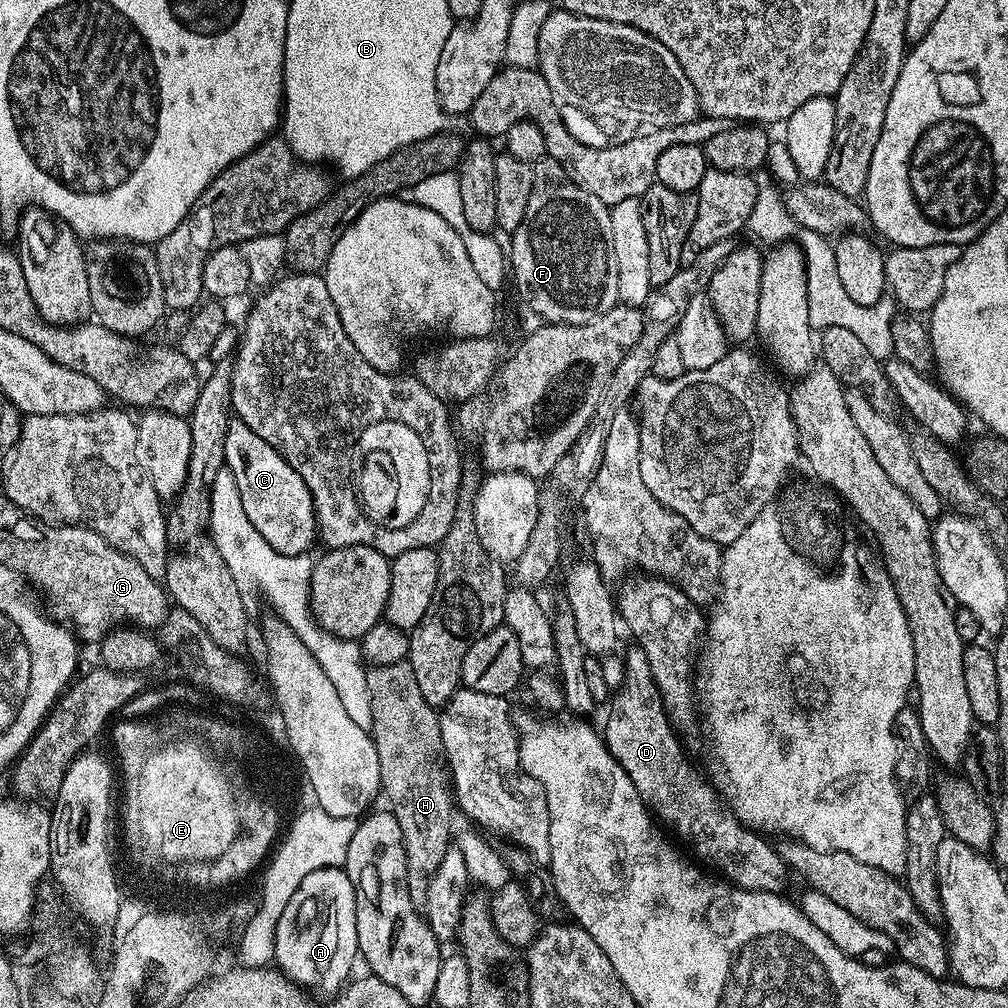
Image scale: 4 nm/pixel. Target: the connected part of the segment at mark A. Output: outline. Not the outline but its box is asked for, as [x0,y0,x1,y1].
[274,866,360,994]

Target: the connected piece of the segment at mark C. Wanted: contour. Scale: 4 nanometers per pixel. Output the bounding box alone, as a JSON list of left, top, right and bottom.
[224,418,317,555]

